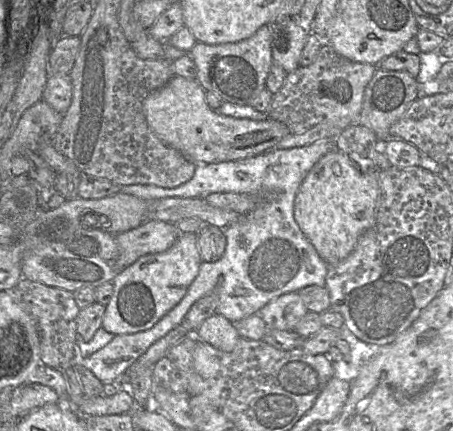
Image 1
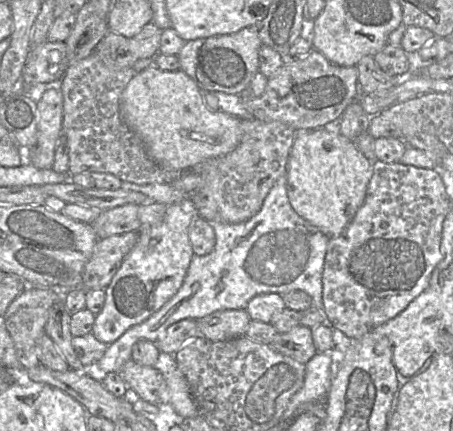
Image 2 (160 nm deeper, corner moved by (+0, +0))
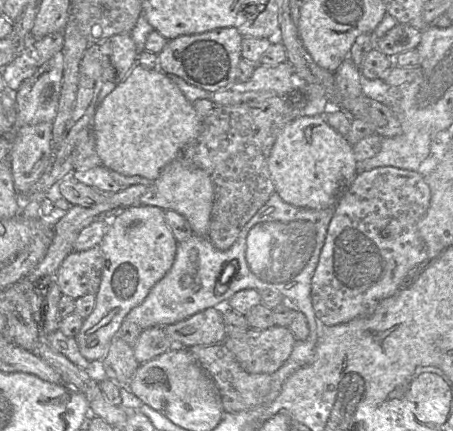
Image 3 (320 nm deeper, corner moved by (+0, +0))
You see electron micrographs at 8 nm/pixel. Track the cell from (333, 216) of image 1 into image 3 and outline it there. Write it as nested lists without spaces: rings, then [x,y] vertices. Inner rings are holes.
[[[325,115],[303,116],[293,119],[278,136],[270,157],[269,171],[275,192],[286,203],[307,209],[336,207],[357,177],[357,160],[353,145],[333,129],[325,120]]]

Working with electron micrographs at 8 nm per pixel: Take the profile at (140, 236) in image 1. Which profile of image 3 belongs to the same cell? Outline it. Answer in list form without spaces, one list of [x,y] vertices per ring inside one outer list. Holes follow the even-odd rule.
[[[99,245],[71,252],[58,268],[55,279],[62,295],[74,300],[99,290],[104,258]]]

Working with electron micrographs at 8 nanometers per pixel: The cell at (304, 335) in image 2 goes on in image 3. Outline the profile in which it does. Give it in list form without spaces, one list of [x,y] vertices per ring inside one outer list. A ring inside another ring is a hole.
[[[274,325],[268,329],[250,328],[243,334],[226,337],[222,343],[246,372],[271,375],[289,358],[296,340],[287,327]]]

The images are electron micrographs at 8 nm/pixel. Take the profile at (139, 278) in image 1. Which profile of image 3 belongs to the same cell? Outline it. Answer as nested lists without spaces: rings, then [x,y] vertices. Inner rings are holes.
[[[132,205],[119,209],[110,219],[110,226],[99,244],[104,267],[99,290],[95,295],[95,306],[92,313],[84,319],[79,333],[75,336],[79,351],[85,359],[95,361],[104,357],[126,315],[143,302],[151,288],[172,267],[176,256],[177,240],[165,221],[164,213],[165,210],[157,206]]]

